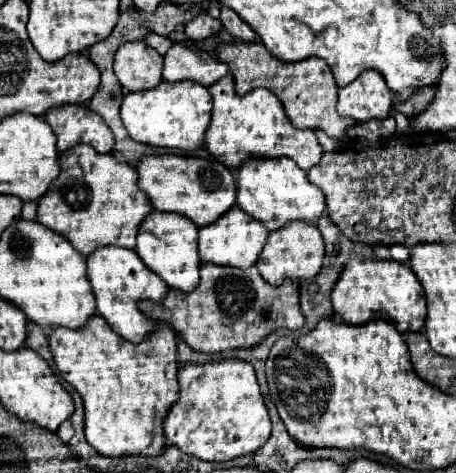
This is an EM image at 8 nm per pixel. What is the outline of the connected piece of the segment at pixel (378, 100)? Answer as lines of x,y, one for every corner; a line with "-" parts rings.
376,70
362,72
348,86
338,88
338,114
358,122
388,118
394,94

